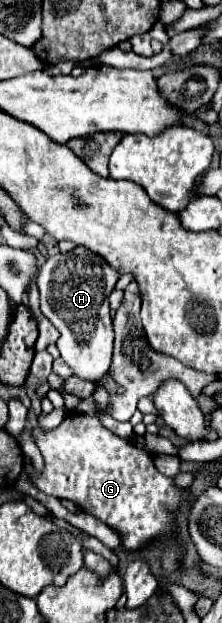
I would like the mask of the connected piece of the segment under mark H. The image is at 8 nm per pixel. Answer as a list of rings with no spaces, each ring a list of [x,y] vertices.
[[[76,246],[66,254],[50,256],[38,272],[40,312],[58,328],[58,350],[62,360],[74,368],[76,376],[100,382],[112,364],[112,316],[108,296],[114,290],[120,274],[104,258],[84,246]]]

